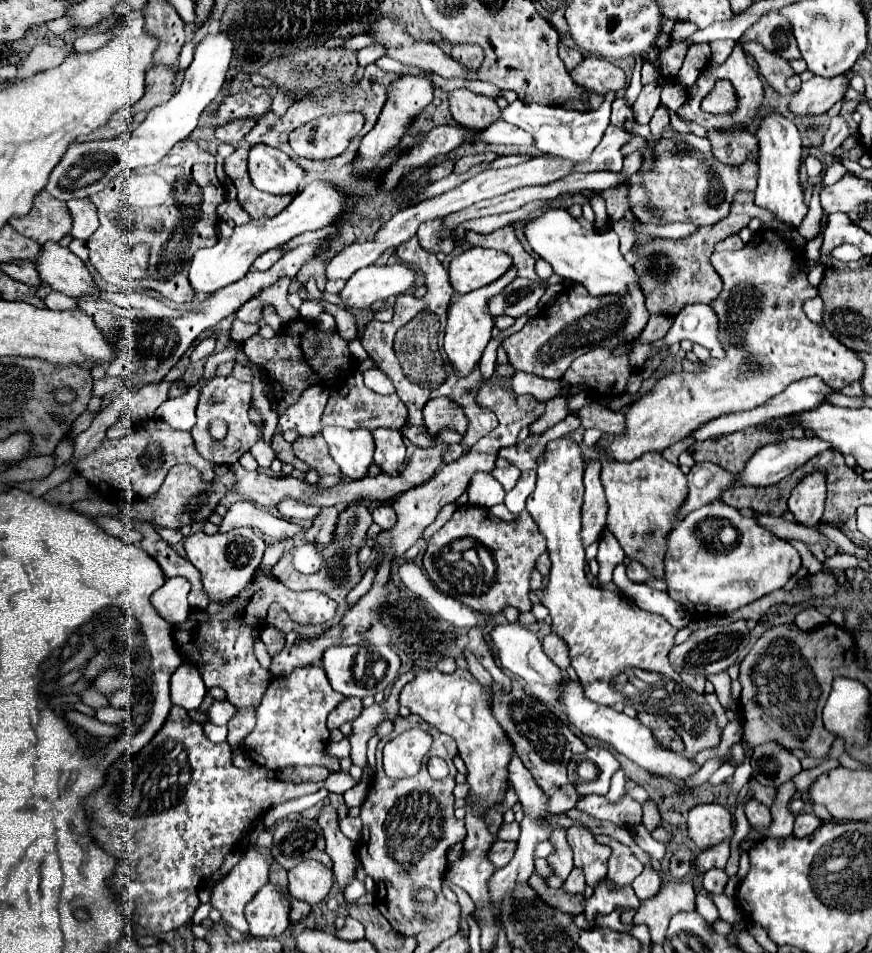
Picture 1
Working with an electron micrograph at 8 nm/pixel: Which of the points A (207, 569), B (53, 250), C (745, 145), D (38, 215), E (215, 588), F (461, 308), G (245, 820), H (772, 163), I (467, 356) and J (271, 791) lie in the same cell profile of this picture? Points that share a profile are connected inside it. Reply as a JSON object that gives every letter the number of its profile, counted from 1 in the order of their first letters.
{"A":1,"B":2,"C":3,"D":4,"E":1,"F":5,"G":6,"H":7,"I":5,"J":6}

